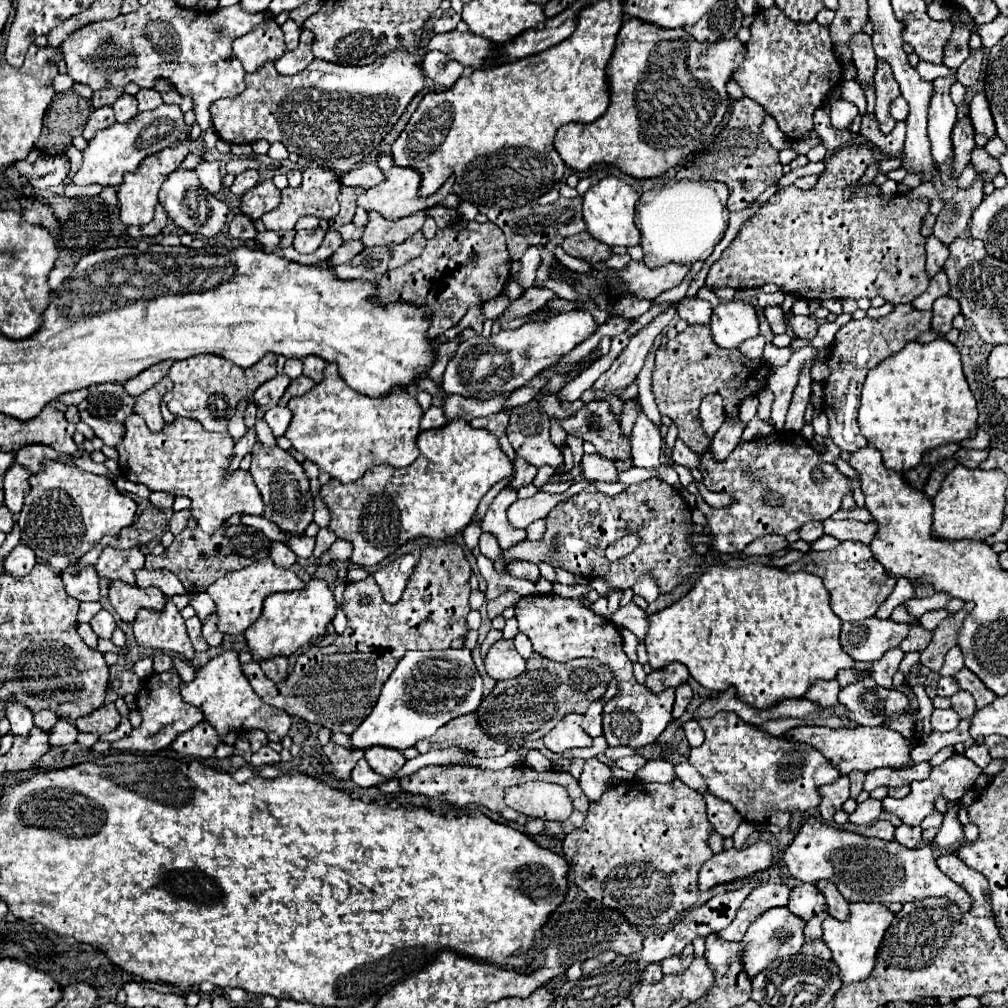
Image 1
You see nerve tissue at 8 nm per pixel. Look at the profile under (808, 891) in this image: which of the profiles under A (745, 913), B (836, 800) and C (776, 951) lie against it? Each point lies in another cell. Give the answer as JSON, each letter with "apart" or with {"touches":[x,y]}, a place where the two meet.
{"A":{"touches":[788,898]},"B":"apart","C":{"touches":[796,914]}}

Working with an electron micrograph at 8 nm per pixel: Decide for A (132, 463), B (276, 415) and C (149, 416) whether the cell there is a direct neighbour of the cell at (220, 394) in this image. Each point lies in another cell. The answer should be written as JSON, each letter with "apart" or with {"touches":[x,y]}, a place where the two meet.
{"A":{"touches":[201,424]},"B":"apart","C":{"touches":[168,390]}}

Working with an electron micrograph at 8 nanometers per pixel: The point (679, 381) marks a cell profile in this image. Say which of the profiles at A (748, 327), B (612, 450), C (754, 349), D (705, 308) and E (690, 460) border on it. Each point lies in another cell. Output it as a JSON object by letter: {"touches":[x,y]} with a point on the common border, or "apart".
{"A":{"touches":[717,343]},"B":"apart","C":{"touches":[747,357]},"D":{"touches":[699,323]},"E":{"touches":[688,446]}}

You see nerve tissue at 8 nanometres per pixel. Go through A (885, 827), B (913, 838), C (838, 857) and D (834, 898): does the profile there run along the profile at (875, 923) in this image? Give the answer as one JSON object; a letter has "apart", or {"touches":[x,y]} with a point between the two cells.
{"A":"apart","B":"apart","C":{"touches":[868,901]},"D":{"touches":[841,920]}}

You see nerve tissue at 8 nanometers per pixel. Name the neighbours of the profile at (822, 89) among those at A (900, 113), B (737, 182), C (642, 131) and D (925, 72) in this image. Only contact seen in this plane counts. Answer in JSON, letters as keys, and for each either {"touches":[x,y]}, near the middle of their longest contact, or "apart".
{"A":"apart","B":{"touches":[755,101]},"C":{"touches":[742,61]},"D":"apart"}

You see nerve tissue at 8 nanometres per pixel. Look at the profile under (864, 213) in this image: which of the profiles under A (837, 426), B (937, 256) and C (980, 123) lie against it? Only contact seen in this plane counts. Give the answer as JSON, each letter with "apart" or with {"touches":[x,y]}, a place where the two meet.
{"A":{"touches":[903,303]},"B":{"touches":[925,257]},"C":"apart"}

